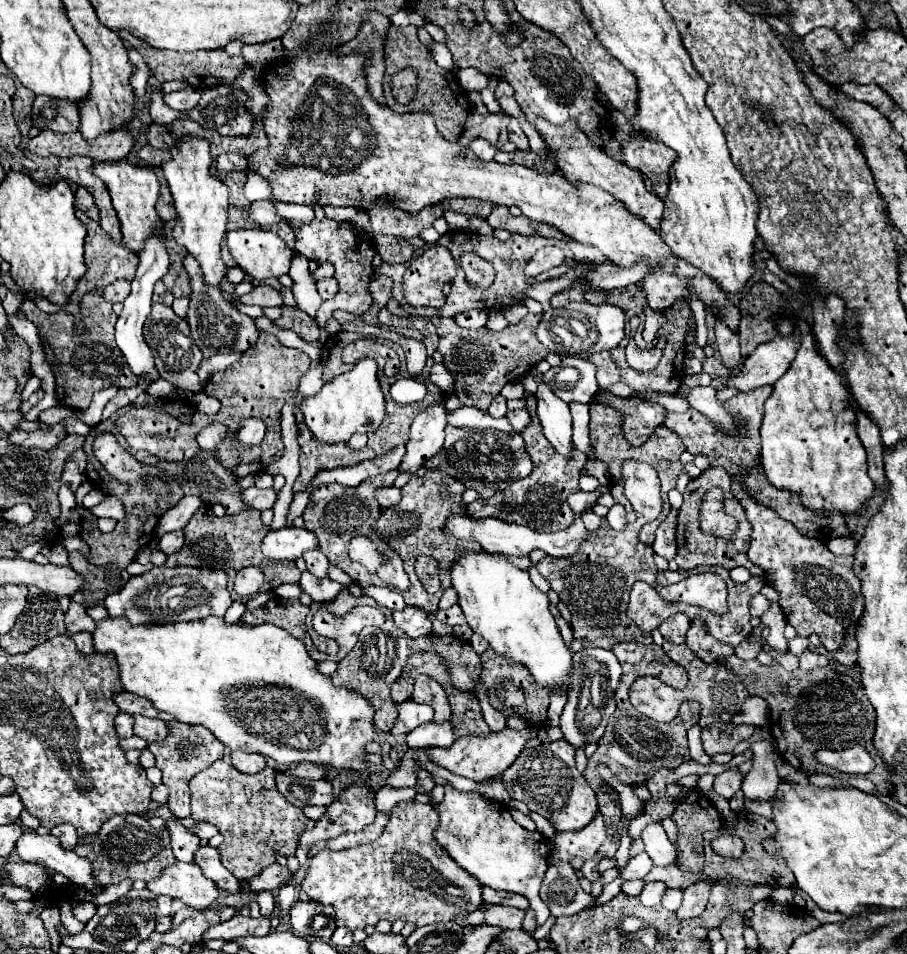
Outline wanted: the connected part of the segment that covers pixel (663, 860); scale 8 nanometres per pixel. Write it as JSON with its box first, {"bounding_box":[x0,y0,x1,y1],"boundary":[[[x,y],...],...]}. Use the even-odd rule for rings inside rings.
{"bounding_box":[642,823,676,867],"boundary":[[[662,823],[646,825],[642,831],[642,841],[644,841],[644,851],[650,855],[654,865],[666,867],[676,861],[676,851],[668,841]]]}

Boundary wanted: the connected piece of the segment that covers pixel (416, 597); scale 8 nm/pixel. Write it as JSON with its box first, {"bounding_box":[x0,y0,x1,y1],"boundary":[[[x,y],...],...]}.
{"bounding_box":[378,471,482,613],"boundary":[[[428,471],[424,477],[416,477],[416,491],[420,493],[412,493],[412,479],[402,487],[402,501],[394,507],[394,509],[386,509],[382,511],[382,515],[378,517],[378,533],[382,537],[386,537],[386,541],[396,547],[396,553],[402,557],[404,561],[404,571],[410,577],[410,587],[408,591],[404,591],[404,599],[410,607],[420,607],[426,613],[436,613],[438,609],[438,595],[428,595],[416,573],[414,573],[414,563],[418,555],[428,555],[428,557],[440,557],[442,565],[450,565],[452,559],[456,555],[460,555],[460,549],[468,549],[468,551],[480,551],[482,547],[472,541],[472,543],[462,543],[456,539],[450,539],[444,535],[444,525],[448,521],[448,517],[452,515],[466,515],[466,503],[462,501],[462,493],[466,491],[466,487],[456,479],[446,475],[444,471]]]}

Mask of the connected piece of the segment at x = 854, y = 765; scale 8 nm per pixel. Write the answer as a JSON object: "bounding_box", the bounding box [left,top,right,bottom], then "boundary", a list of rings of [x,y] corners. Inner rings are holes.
{"bounding_box":[816,745,874,775],"boundary":[[[854,745],[842,751],[818,751],[816,759],[824,765],[830,765],[842,773],[850,775],[866,775],[874,769],[874,759],[862,745]]]}

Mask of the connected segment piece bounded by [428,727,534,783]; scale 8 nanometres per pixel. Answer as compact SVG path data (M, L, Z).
M506 727L504 731L498 731L498 733L492 733L492 735L488 733L488 735L482 735L482 737L476 737L476 735L460 737L446 749L432 747L432 749L428 749L428 757L434 765L444 767L454 775L460 775L460 777L472 779L476 783L482 783L486 779L502 775L516 761L516 757L520 755L520 751L524 749L524 745L530 737L534 737L534 731L530 727L526 727L522 731L514 731L514 729Z

